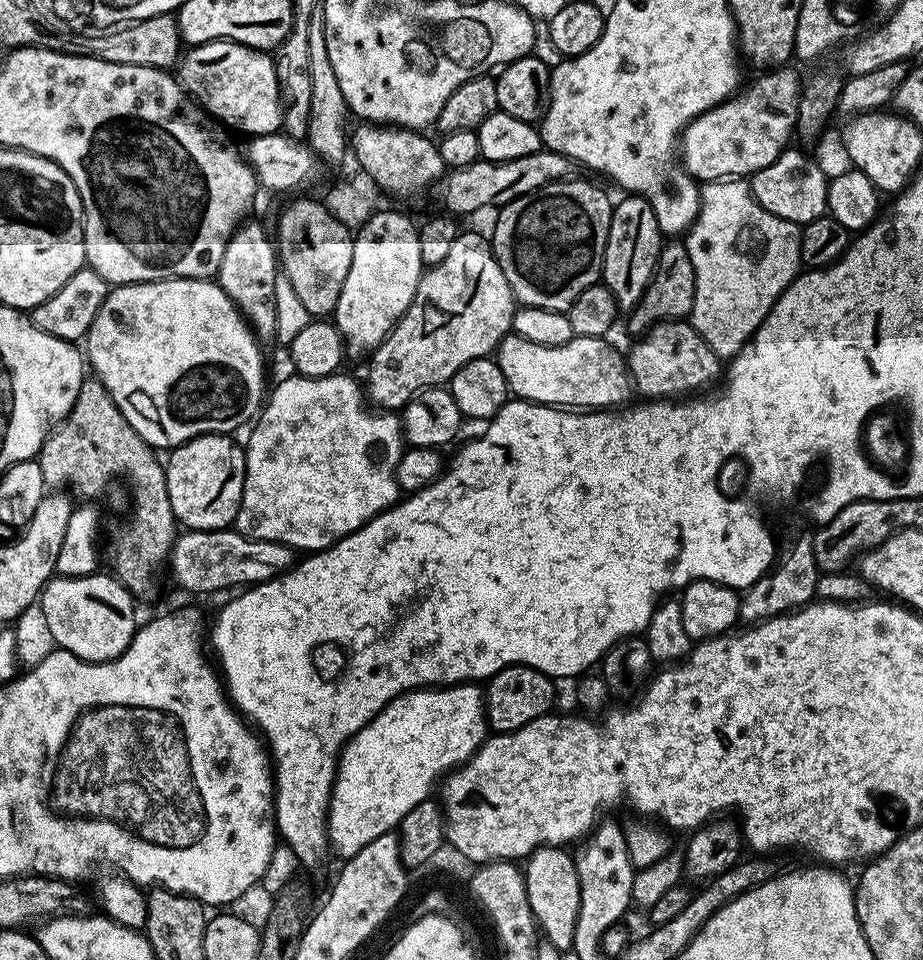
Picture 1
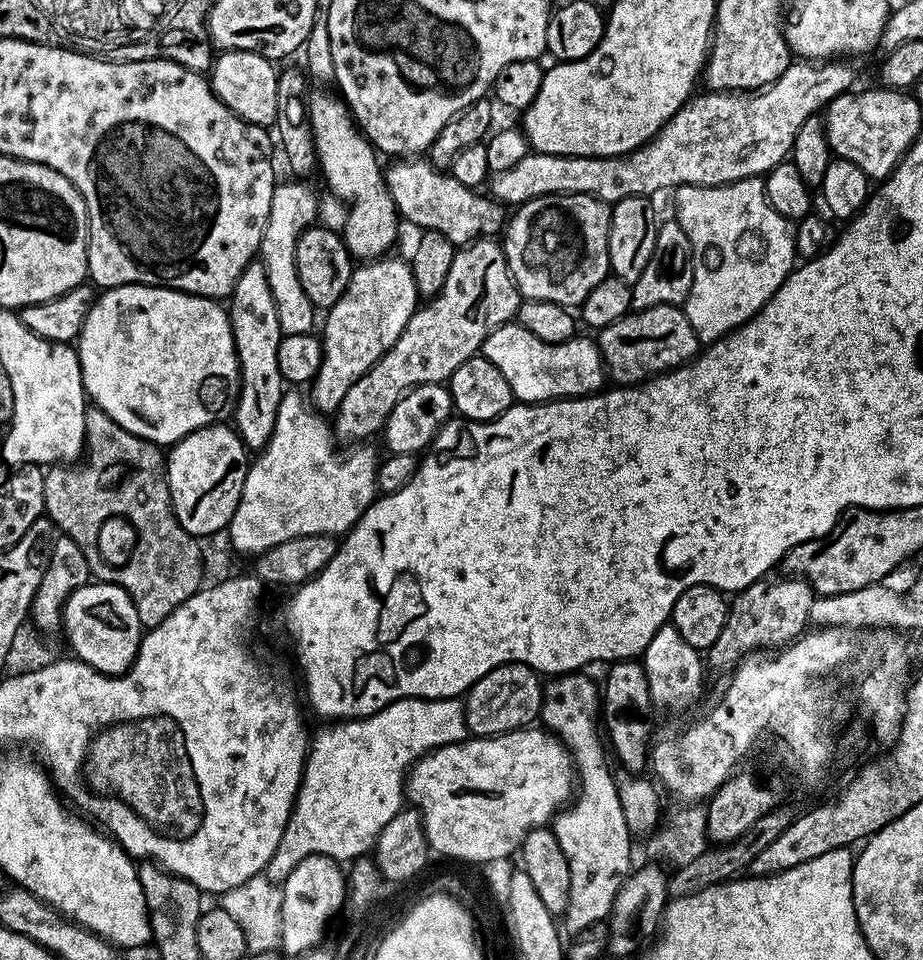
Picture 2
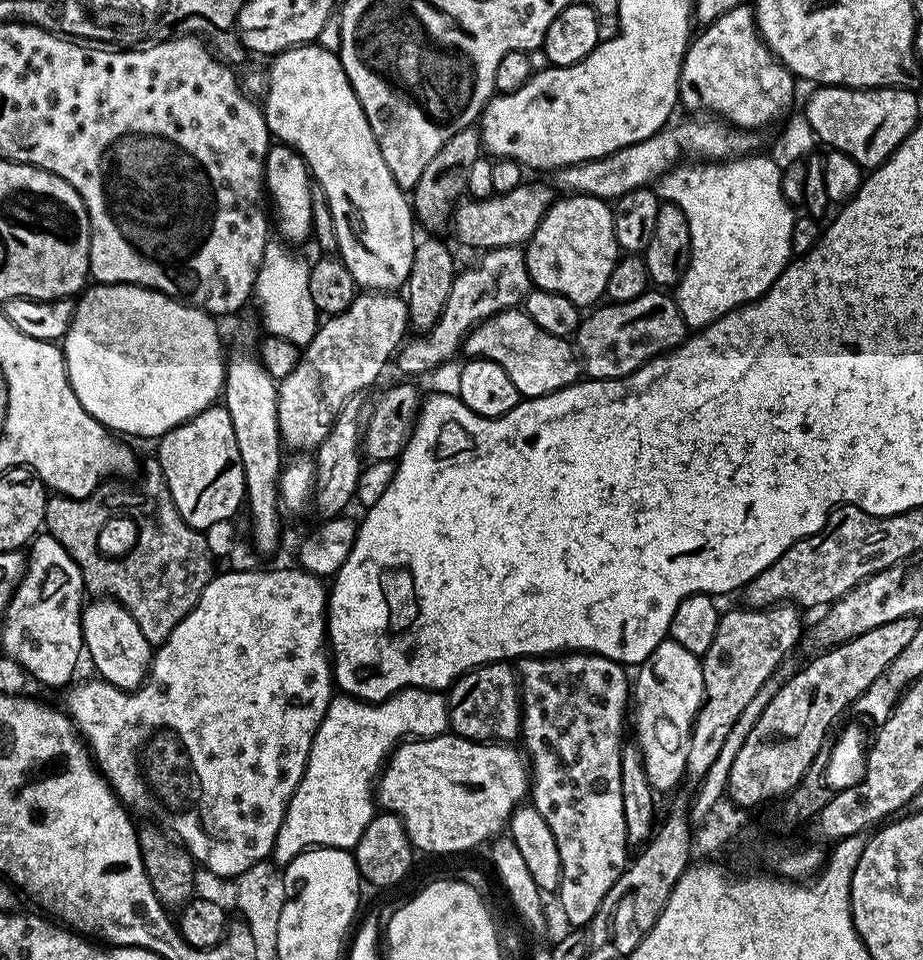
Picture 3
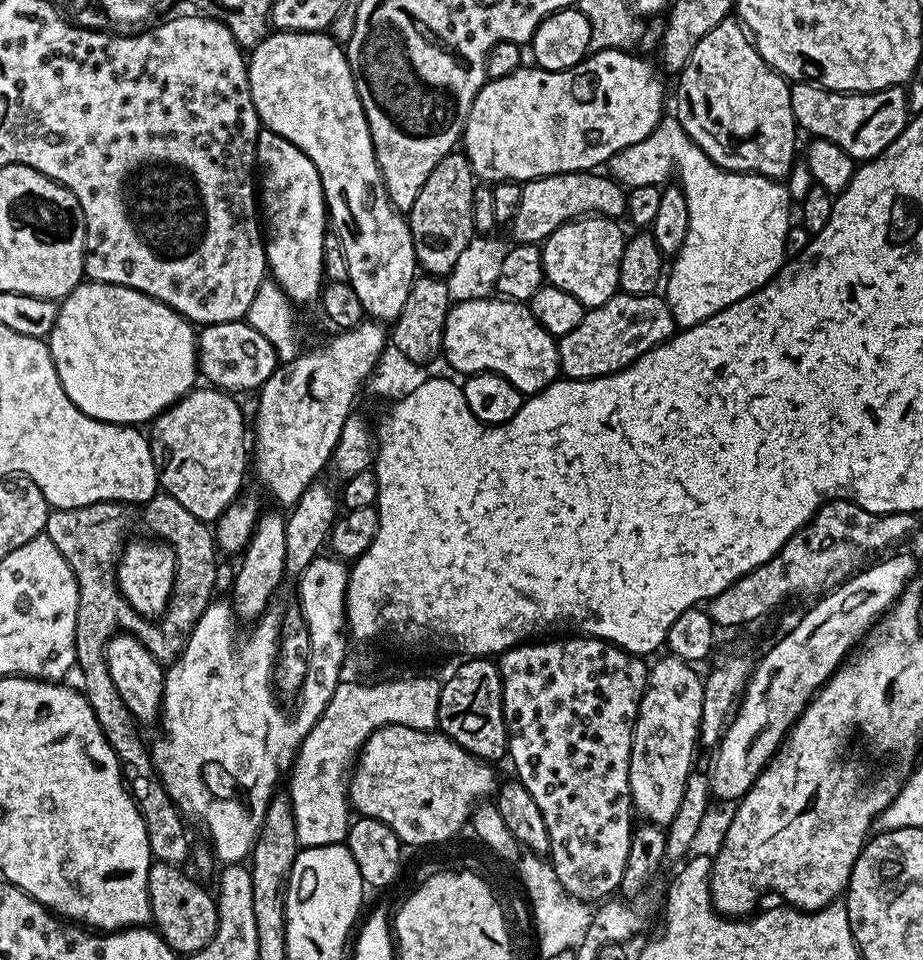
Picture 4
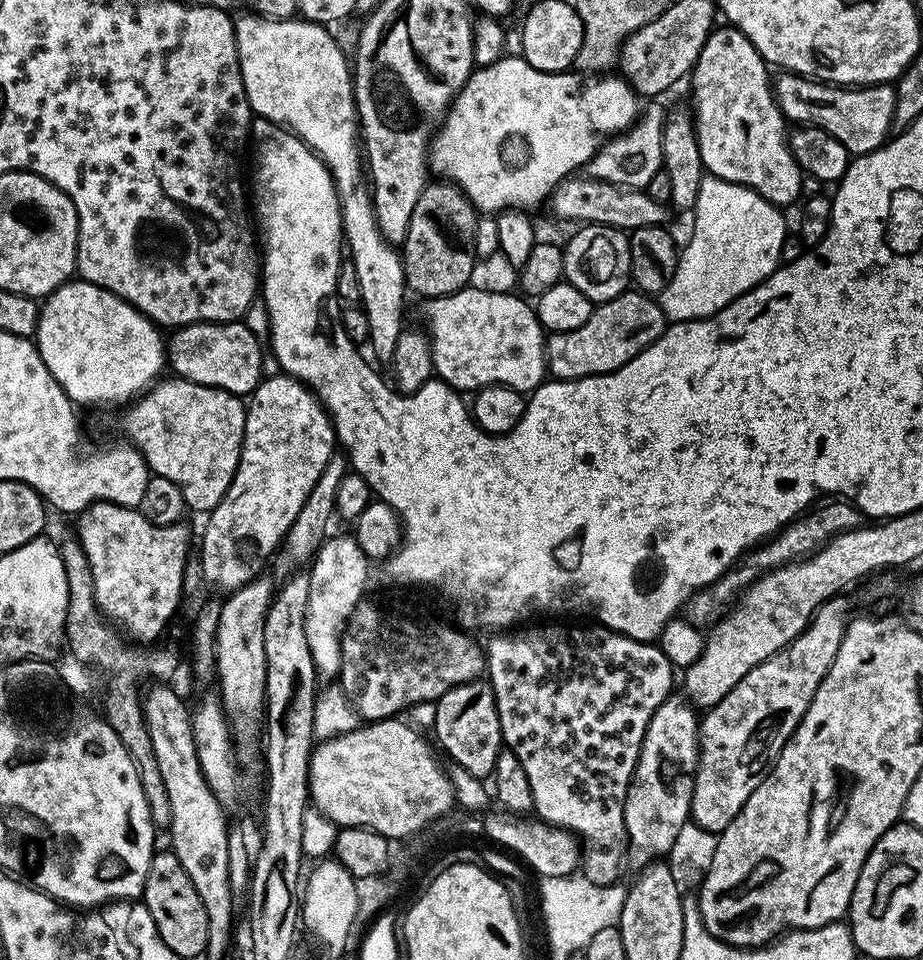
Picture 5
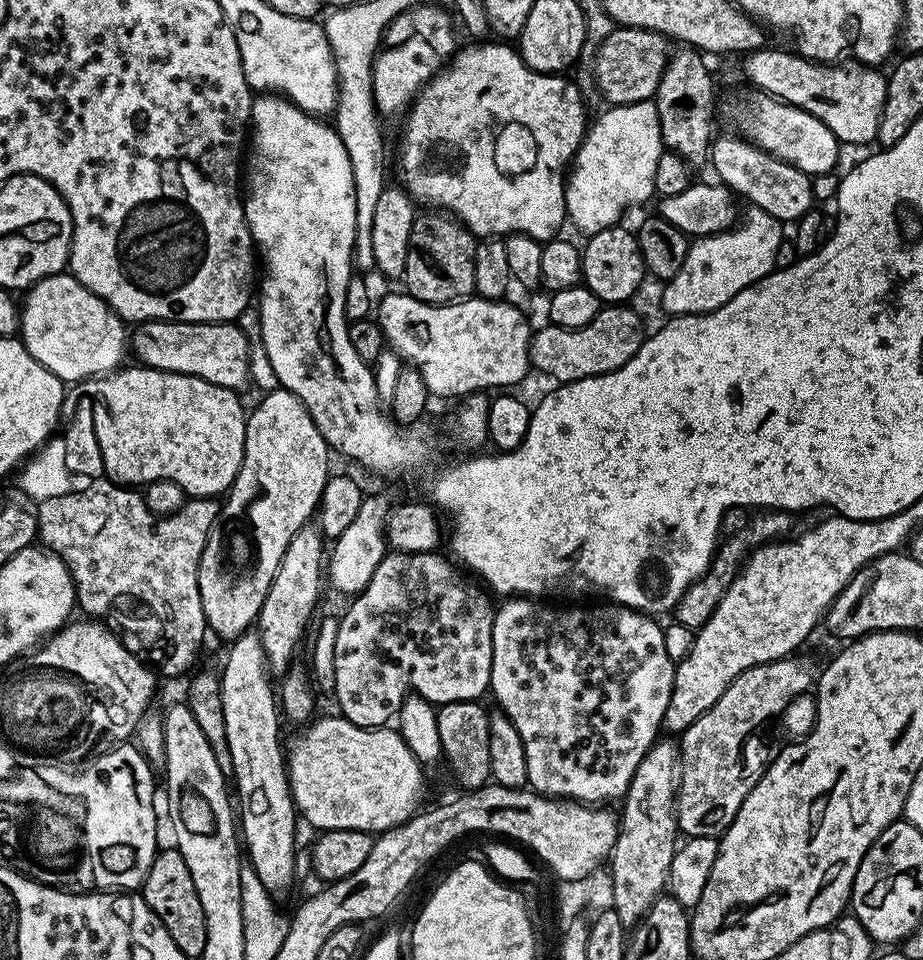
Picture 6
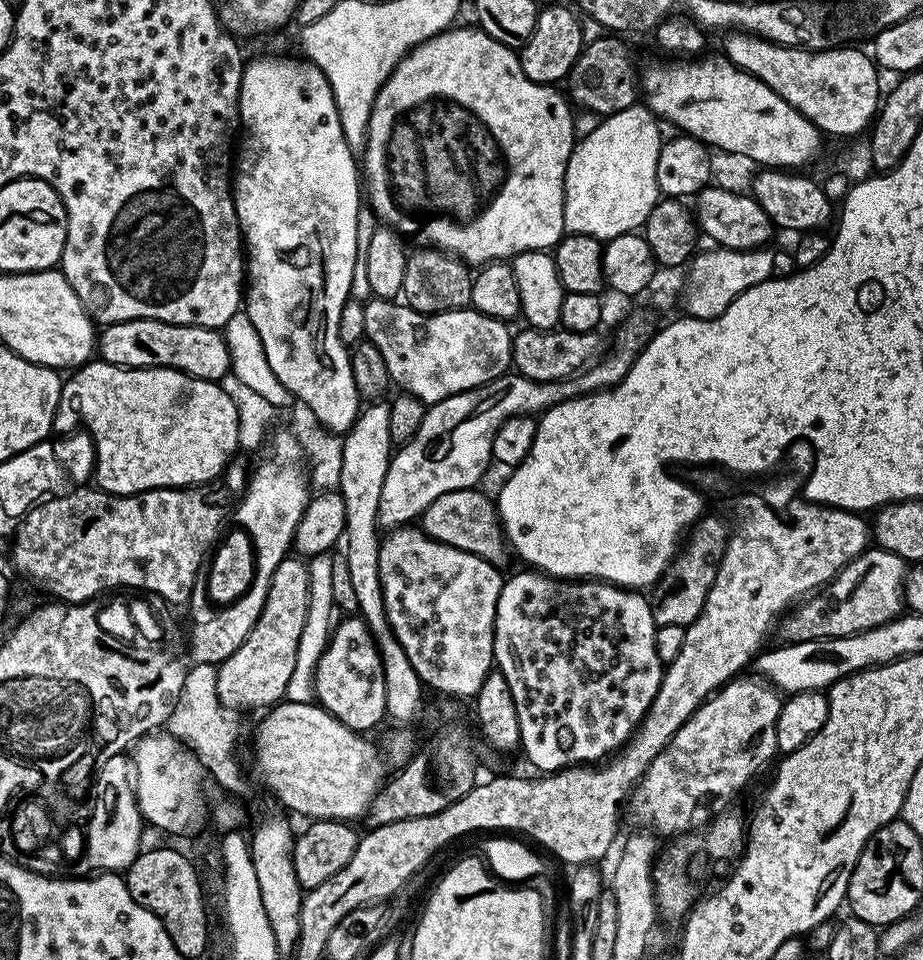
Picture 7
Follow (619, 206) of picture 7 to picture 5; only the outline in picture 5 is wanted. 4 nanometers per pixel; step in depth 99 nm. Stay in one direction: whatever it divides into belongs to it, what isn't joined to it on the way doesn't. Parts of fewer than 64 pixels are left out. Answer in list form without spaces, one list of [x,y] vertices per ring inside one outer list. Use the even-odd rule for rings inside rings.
[[[658,102],[649,103],[641,111],[640,117],[628,129],[605,141],[603,147],[596,152],[586,165],[587,175],[591,179],[610,181],[615,184],[630,185],[633,188],[646,188],[654,174],[661,171],[663,160],[661,158],[661,134],[664,129],[666,115]]]

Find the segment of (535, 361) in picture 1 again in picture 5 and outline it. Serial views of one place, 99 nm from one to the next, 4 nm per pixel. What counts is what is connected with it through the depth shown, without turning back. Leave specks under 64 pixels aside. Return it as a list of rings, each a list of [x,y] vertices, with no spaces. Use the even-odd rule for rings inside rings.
[[[469,286],[460,288],[449,296],[429,299],[425,304],[428,304],[424,308],[424,316],[428,319],[426,333],[432,344],[434,372],[451,388],[468,394],[491,384],[504,384],[508,388],[531,394],[545,383],[544,345],[546,333],[536,316],[535,307],[523,295],[512,292],[491,293],[490,290]]]

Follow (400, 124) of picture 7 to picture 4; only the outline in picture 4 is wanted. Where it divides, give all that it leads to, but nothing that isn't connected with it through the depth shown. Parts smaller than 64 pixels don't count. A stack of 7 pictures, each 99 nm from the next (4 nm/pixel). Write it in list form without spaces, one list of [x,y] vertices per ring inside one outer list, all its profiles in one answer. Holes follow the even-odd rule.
[[[606,49],[585,56],[581,63],[561,72],[519,67],[514,74],[506,74],[506,78],[485,82],[474,98],[474,106],[470,106],[462,137],[462,151],[470,162],[472,175],[484,182],[527,182],[559,172],[587,172],[599,169],[599,164],[607,165],[616,152],[642,142],[666,109],[661,73],[636,55]]]

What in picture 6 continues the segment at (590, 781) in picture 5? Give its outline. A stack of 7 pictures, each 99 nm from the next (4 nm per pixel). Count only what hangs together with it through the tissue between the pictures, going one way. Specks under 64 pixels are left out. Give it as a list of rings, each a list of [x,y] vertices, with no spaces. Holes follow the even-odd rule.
[[[508,598],[503,603],[504,605],[495,609],[493,618],[493,670],[490,692],[491,695],[496,695],[496,700],[500,703],[497,704],[499,711],[514,724],[514,730],[518,730],[518,738],[522,738],[522,750],[526,750],[527,787],[542,796],[575,800],[589,806],[604,806],[612,802],[608,800],[623,801],[634,778],[634,770],[638,770],[642,758],[661,735],[666,706],[670,706],[676,664],[670,658],[670,654],[666,654],[663,627],[659,623],[656,625],[651,615],[611,602],[596,602],[593,603],[596,604],[593,608],[551,608],[548,605],[551,603],[541,602],[536,598]]]

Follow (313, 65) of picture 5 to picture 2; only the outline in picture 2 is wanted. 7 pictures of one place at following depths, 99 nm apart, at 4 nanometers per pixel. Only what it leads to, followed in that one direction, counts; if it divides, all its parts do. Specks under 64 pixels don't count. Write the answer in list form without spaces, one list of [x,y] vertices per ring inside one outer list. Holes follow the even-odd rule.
[[[314,92],[307,97],[308,123],[316,143],[318,168],[322,176],[324,172],[329,190],[338,199],[348,203],[348,217],[344,220],[344,228],[342,227],[344,247],[360,262],[383,257],[396,240],[398,213],[392,195],[384,184],[385,169],[382,164],[380,168],[381,157],[356,127],[348,105],[339,95]]]

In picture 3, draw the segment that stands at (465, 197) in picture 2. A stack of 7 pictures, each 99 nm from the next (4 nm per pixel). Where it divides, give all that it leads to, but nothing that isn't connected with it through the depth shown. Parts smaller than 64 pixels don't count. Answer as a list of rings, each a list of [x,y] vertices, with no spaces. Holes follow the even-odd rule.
[[[522,182],[514,190],[493,194],[484,200],[468,198],[457,203],[450,221],[451,231],[456,231],[457,241],[475,250],[527,245],[528,239],[534,234],[534,230],[538,230],[538,222],[542,222],[554,199],[553,189],[547,183],[528,183]]]

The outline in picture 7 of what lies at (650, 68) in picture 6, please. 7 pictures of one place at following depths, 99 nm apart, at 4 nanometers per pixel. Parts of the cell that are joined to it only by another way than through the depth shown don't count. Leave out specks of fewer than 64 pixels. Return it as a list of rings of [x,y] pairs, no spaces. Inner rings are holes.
[[[616,34],[589,39],[566,77],[567,95],[577,109],[597,112],[602,117],[614,115],[638,100],[638,68],[632,52]]]

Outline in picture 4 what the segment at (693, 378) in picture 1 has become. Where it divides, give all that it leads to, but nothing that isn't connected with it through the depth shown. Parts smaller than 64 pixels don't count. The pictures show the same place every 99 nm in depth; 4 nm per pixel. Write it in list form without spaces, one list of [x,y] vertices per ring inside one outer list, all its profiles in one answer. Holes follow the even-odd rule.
[[[620,292],[611,296],[602,306],[589,308],[584,313],[582,322],[570,330],[570,334],[559,337],[560,370],[570,380],[592,380],[596,376],[609,376],[628,368],[651,348],[657,348],[674,335],[678,325],[672,316],[667,299],[663,295],[632,296],[628,292]]]

